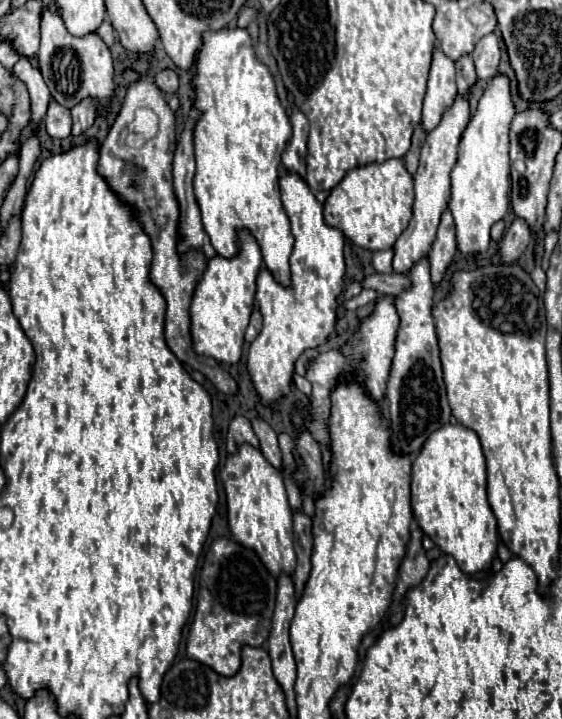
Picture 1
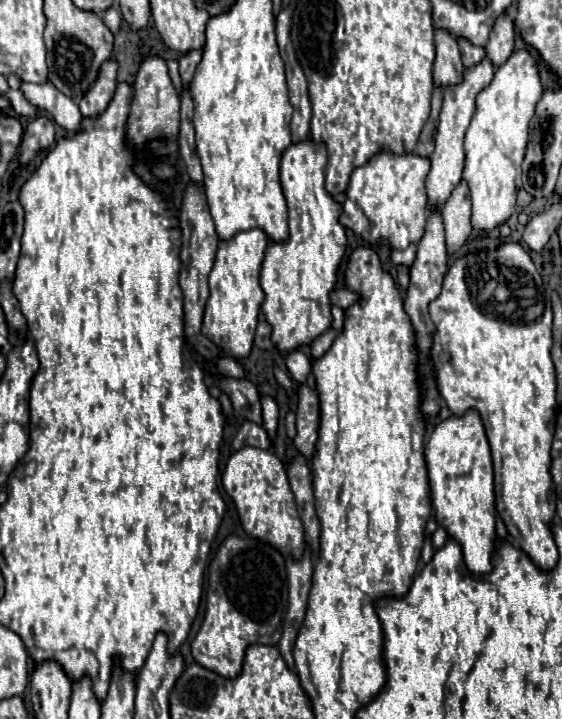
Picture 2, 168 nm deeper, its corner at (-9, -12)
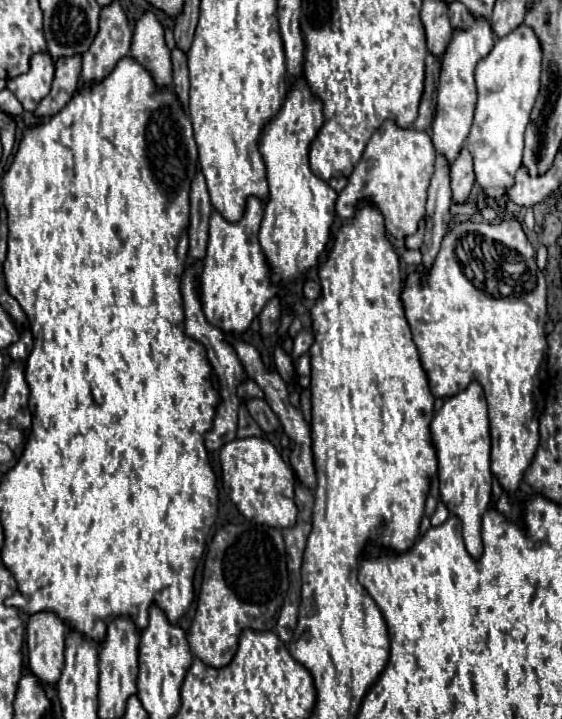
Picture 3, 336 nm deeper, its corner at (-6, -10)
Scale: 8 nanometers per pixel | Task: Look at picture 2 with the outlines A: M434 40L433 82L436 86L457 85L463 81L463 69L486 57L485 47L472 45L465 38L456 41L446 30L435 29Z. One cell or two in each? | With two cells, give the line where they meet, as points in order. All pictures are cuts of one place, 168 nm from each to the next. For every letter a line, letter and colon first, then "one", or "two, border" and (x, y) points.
A: two, border (457, 41), (461, 63), (465, 67)

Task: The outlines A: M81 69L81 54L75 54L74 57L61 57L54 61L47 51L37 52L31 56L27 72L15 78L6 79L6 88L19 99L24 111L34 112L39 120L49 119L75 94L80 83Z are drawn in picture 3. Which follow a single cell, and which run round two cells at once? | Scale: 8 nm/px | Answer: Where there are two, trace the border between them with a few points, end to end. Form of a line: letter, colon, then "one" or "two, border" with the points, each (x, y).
A: two, border (54, 61), (54, 72), (50, 89), (38, 102), (34, 111)

